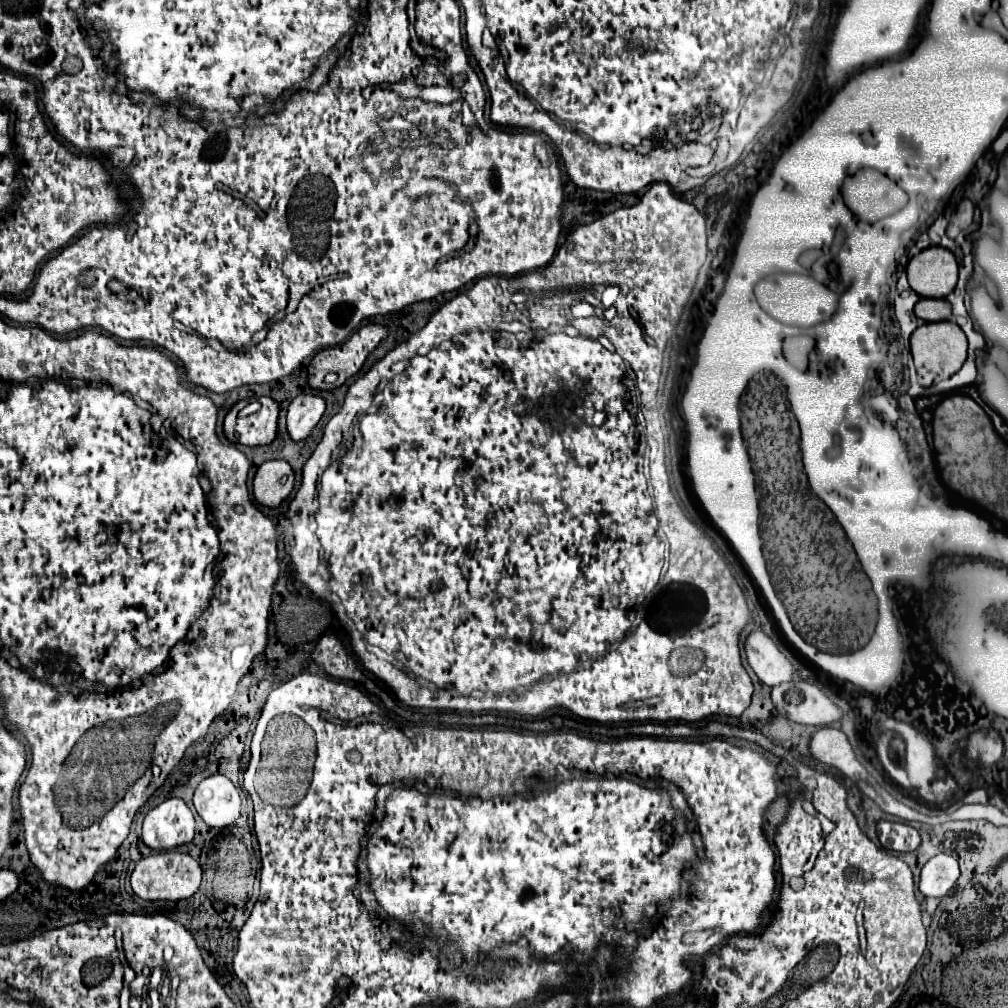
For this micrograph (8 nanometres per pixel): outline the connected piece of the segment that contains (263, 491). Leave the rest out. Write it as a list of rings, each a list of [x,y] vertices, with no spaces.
[[[286,460],[264,462],[254,476],[254,498],[266,508],[280,506],[280,502],[288,498],[292,488],[294,472]]]

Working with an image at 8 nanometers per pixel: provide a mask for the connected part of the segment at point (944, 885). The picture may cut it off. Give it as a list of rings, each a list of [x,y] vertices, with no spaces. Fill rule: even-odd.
[[[938,854],[926,862],[920,876],[920,892],[924,896],[946,896],[946,892],[956,884],[960,876],[956,858],[948,854]]]

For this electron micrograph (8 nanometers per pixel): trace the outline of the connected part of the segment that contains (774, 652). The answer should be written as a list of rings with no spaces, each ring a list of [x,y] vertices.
[[[760,628],[748,634],[748,638],[744,640],[744,652],[750,668],[764,684],[778,686],[780,682],[792,680],[792,672],[794,672],[792,664],[776,648],[772,638],[766,636]]]

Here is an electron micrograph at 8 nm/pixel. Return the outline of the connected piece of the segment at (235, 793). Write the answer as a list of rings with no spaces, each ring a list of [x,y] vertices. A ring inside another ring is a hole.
[[[222,774],[208,776],[194,792],[194,806],[208,826],[230,826],[240,816],[240,790]]]

